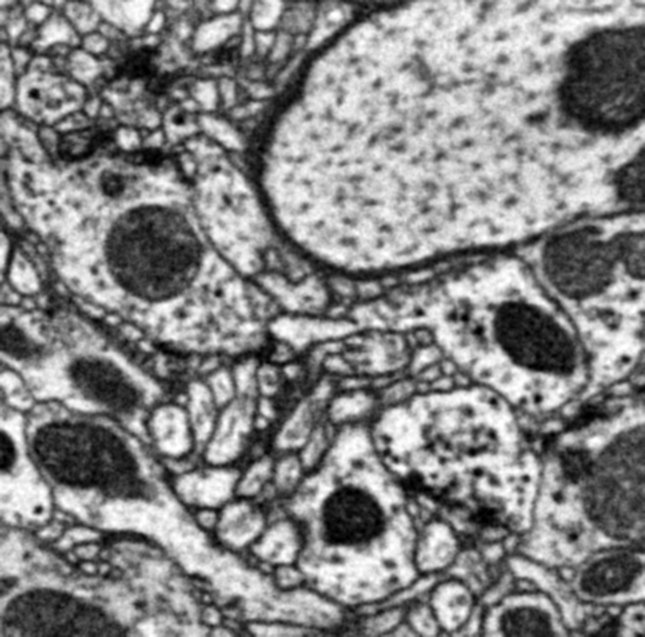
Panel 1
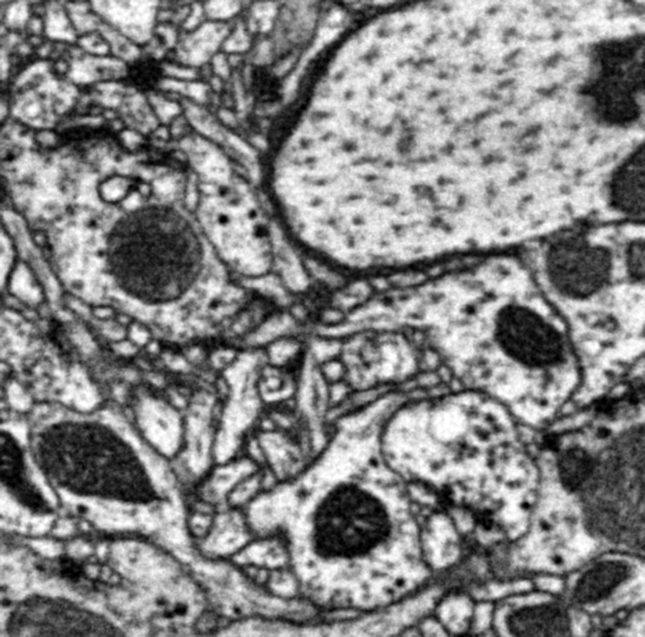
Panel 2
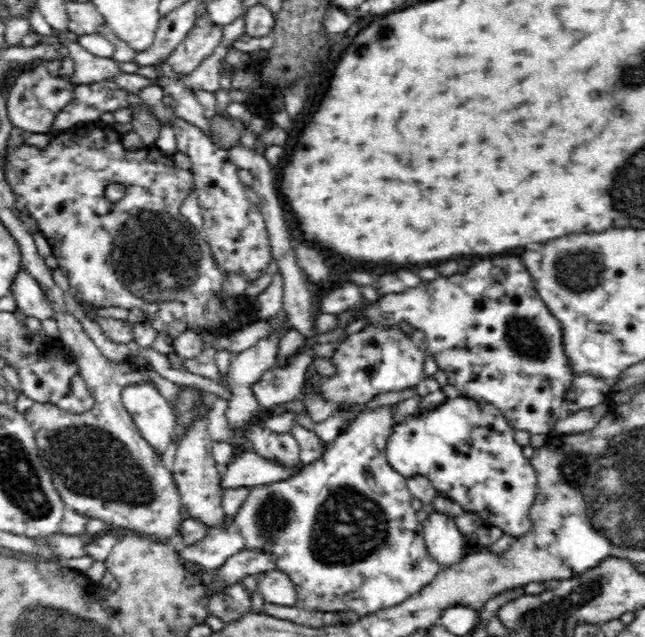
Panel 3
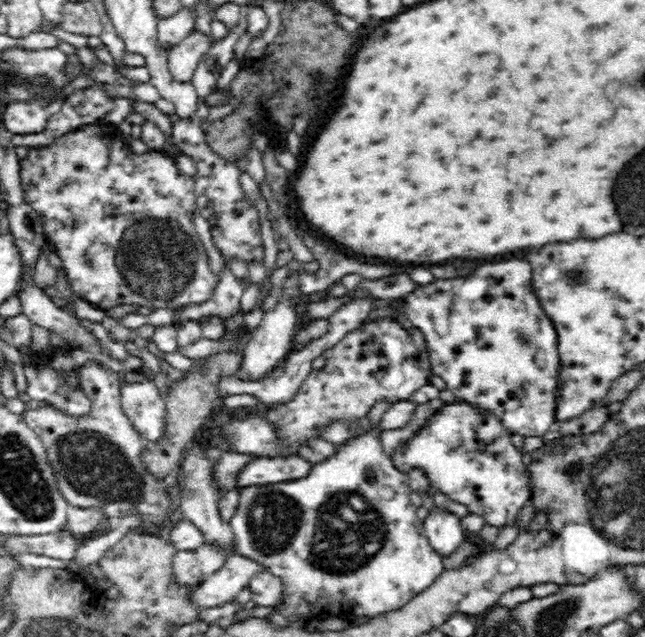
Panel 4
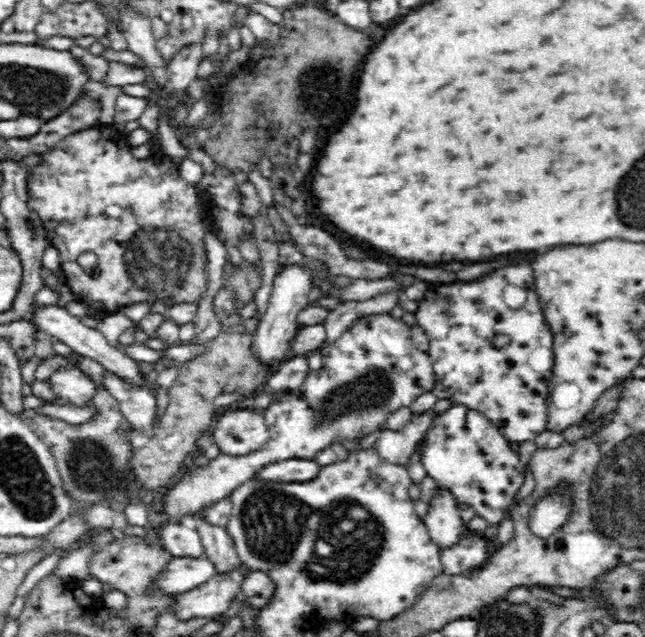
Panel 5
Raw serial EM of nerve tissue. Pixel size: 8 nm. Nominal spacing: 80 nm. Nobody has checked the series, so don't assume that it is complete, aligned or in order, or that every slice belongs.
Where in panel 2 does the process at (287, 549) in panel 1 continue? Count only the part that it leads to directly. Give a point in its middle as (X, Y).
(272, 554)

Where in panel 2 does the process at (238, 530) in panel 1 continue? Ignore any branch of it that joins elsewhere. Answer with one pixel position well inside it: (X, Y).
(228, 535)

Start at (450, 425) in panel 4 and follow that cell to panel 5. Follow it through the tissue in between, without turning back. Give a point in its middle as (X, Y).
(466, 454)

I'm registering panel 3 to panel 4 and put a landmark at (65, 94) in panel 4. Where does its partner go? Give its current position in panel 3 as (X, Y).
(65, 94)

